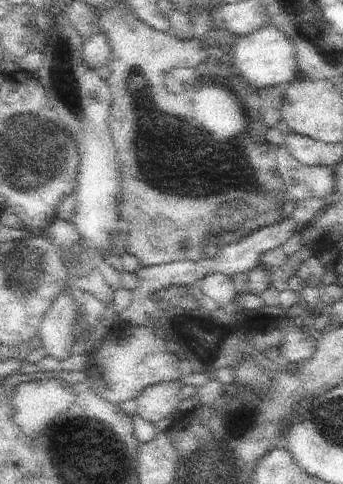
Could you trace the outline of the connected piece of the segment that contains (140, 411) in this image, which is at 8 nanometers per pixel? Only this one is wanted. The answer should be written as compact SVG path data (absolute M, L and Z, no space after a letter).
M180 380L164 381L145 388L137 396L137 414L150 422L173 417L182 402Z

